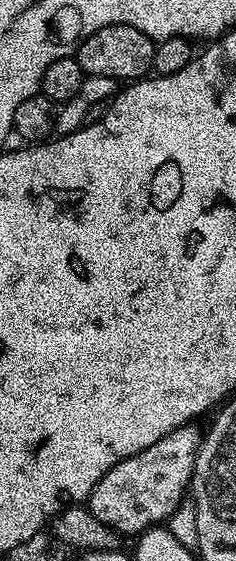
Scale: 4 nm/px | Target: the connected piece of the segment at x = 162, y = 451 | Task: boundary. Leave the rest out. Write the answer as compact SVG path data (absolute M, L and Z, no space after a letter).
M196 423L184 424L175 430L171 430L171 434L167 434L163 438L159 438L159 442L155 442L155 446L147 446L147 450L139 450L139 454L135 454L131 458L123 458L123 462L119 462L115 466L111 466L111 470L107 470L107 474L103 474L103 478L99 478L99 482L95 486L93 493L89 495L87 506L95 514L95 518L99 518L99 522L103 522L109 528L114 528L122 537L136 537L147 528L161 526L168 521L170 514L176 512L190 491L193 482L193 471L195 470L195 458L197 451L201 449L203 439L202 429L197 429Z

